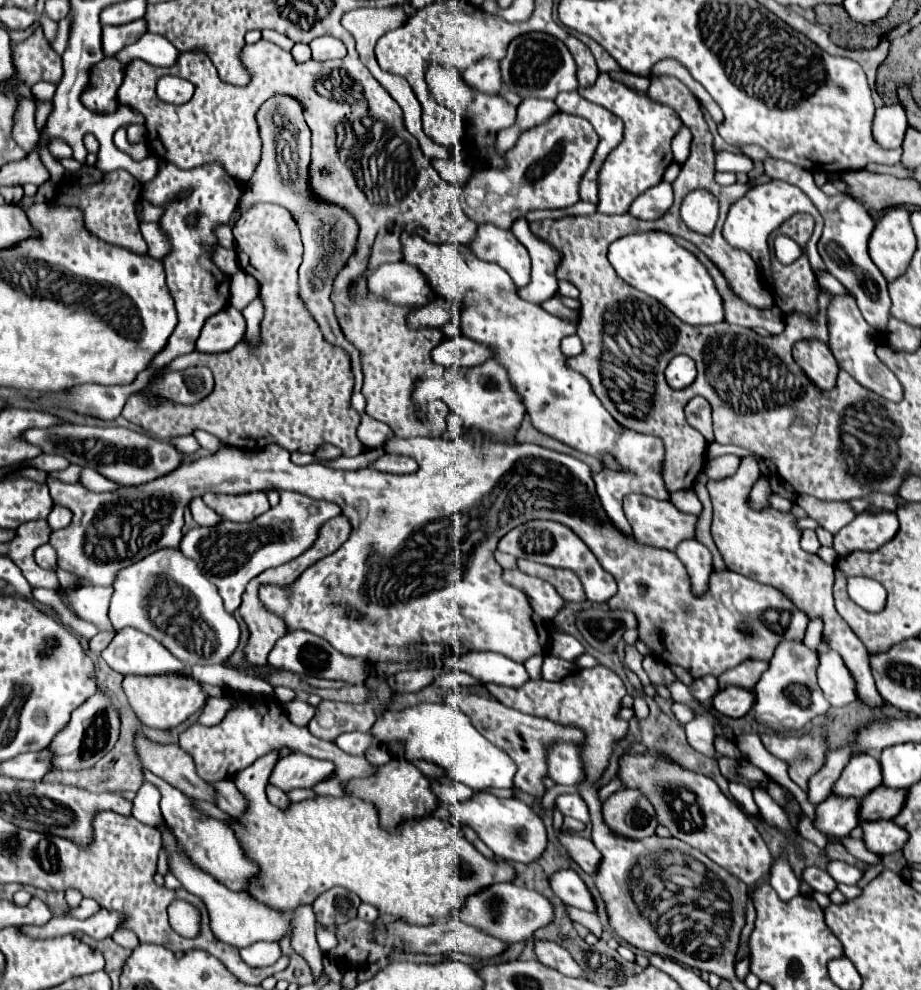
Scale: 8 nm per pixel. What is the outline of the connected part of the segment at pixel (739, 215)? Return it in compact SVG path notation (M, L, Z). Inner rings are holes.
M771 180L766 184L760 184L754 187L750 187L747 191L747 195L743 195L739 201L735 201L729 209L729 215L727 215L727 221L723 225L723 235L725 239L733 245L733 247L739 247L743 251L747 251L755 265L757 265L757 271L765 283L765 287L769 291L773 291L775 287L775 281L773 281L773 273L771 273L771 263L769 263L769 251L767 251L767 237L771 231L775 231L783 221L787 221L791 215L795 213L809 213L813 215L815 219L815 231L813 231L813 237L807 245L807 255L809 255L809 263L811 263L811 269L813 273L817 271L827 271L825 269L825 263L823 259L819 257L817 253L817 241L821 237L821 229L823 229L823 217L821 213L817 211L817 207L811 203L811 199L799 191L799 187L791 185L781 180Z

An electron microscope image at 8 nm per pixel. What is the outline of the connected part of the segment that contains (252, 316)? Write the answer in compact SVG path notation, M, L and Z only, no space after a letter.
M261 297L253 299L245 309L243 309L243 317L247 321L247 333L245 333L245 339L251 343L251 345L257 345L259 343L259 323L263 319L263 301Z

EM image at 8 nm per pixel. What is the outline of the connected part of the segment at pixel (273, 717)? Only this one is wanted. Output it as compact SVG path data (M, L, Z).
M245 697L235 709L229 711L229 715L227 715L227 719L223 719L223 723L213 725L213 727L193 725L187 731L183 731L179 737L179 747L193 757L197 773L209 783L231 779L235 773L249 767L255 759L265 755L267 751L281 749L281 747L289 747L291 751L301 751L311 757L329 759L335 763L337 775L335 775L335 779L329 779L329 783L321 783L315 787L315 793L319 793L319 795L347 797L347 791L343 787L347 781L357 779L357 777L375 775L375 767L371 763L367 763L365 757L347 755L333 741L323 741L323 739L313 737L307 727L293 725L287 719L285 711L281 711L281 709L283 707L275 697Z

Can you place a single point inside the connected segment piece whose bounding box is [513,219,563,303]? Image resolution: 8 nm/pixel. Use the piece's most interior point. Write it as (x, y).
(545, 257)

